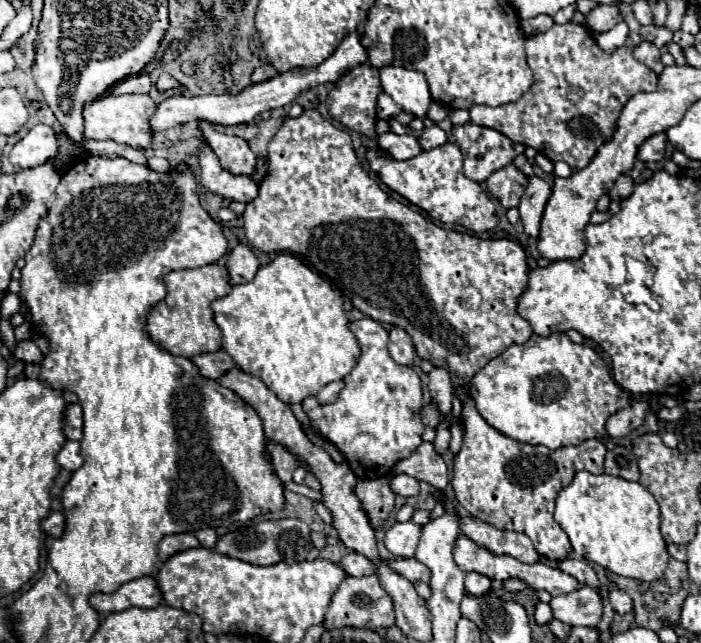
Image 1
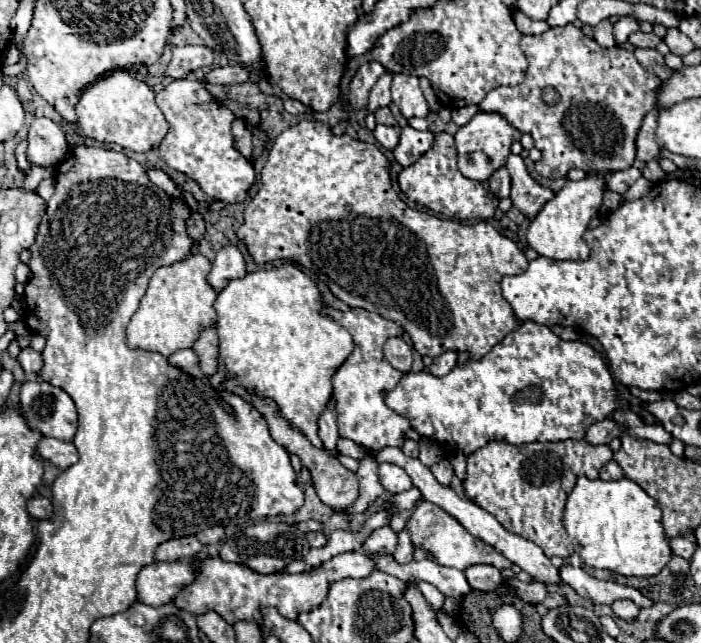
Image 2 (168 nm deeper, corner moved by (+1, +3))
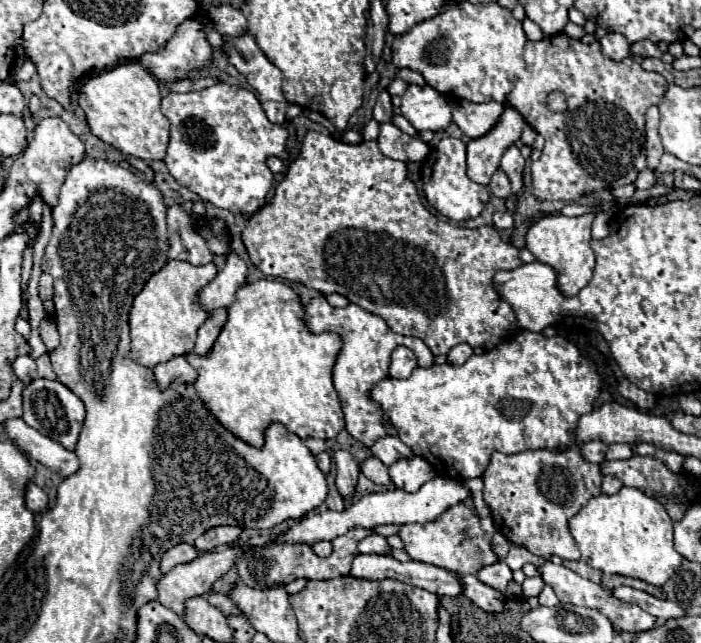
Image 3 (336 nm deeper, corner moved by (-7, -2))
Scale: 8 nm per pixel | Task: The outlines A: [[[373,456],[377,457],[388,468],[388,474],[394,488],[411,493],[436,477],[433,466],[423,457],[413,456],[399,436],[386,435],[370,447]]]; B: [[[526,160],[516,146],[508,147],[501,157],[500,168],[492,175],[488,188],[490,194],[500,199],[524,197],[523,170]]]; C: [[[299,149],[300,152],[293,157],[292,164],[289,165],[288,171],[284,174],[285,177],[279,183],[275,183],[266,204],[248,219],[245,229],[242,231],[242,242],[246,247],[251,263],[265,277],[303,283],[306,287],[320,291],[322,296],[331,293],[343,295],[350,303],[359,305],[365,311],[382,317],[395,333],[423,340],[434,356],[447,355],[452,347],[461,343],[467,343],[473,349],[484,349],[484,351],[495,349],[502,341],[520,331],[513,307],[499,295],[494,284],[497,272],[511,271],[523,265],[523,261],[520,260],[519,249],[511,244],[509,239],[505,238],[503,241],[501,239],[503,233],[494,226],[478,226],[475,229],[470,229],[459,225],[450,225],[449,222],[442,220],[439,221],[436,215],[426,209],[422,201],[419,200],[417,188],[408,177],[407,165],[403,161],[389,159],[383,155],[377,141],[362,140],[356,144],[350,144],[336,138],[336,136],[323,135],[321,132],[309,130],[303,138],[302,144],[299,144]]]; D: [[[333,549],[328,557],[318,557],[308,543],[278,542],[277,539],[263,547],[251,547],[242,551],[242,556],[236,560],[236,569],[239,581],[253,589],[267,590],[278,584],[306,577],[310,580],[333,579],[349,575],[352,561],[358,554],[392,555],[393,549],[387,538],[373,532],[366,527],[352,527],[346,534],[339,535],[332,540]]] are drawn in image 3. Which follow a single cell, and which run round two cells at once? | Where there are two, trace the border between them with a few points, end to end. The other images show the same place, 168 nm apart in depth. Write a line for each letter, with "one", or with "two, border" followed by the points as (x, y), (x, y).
A: two, border (414, 457), (399, 459), (387, 467)
B: two, border (500, 167), (510, 182), (514, 198)
C: one
D: two, border (374, 532), (365, 536), (357, 544), (356, 549), (358, 553)

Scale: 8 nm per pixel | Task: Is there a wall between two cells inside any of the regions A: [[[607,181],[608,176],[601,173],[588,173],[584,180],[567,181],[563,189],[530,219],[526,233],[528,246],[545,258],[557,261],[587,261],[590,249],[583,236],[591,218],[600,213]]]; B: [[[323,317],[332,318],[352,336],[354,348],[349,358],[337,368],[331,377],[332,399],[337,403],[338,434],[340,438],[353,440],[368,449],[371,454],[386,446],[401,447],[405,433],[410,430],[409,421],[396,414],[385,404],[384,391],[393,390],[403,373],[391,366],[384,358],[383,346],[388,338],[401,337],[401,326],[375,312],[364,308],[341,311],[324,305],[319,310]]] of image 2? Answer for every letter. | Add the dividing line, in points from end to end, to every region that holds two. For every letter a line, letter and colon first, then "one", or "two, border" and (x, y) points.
A: one
B: one

